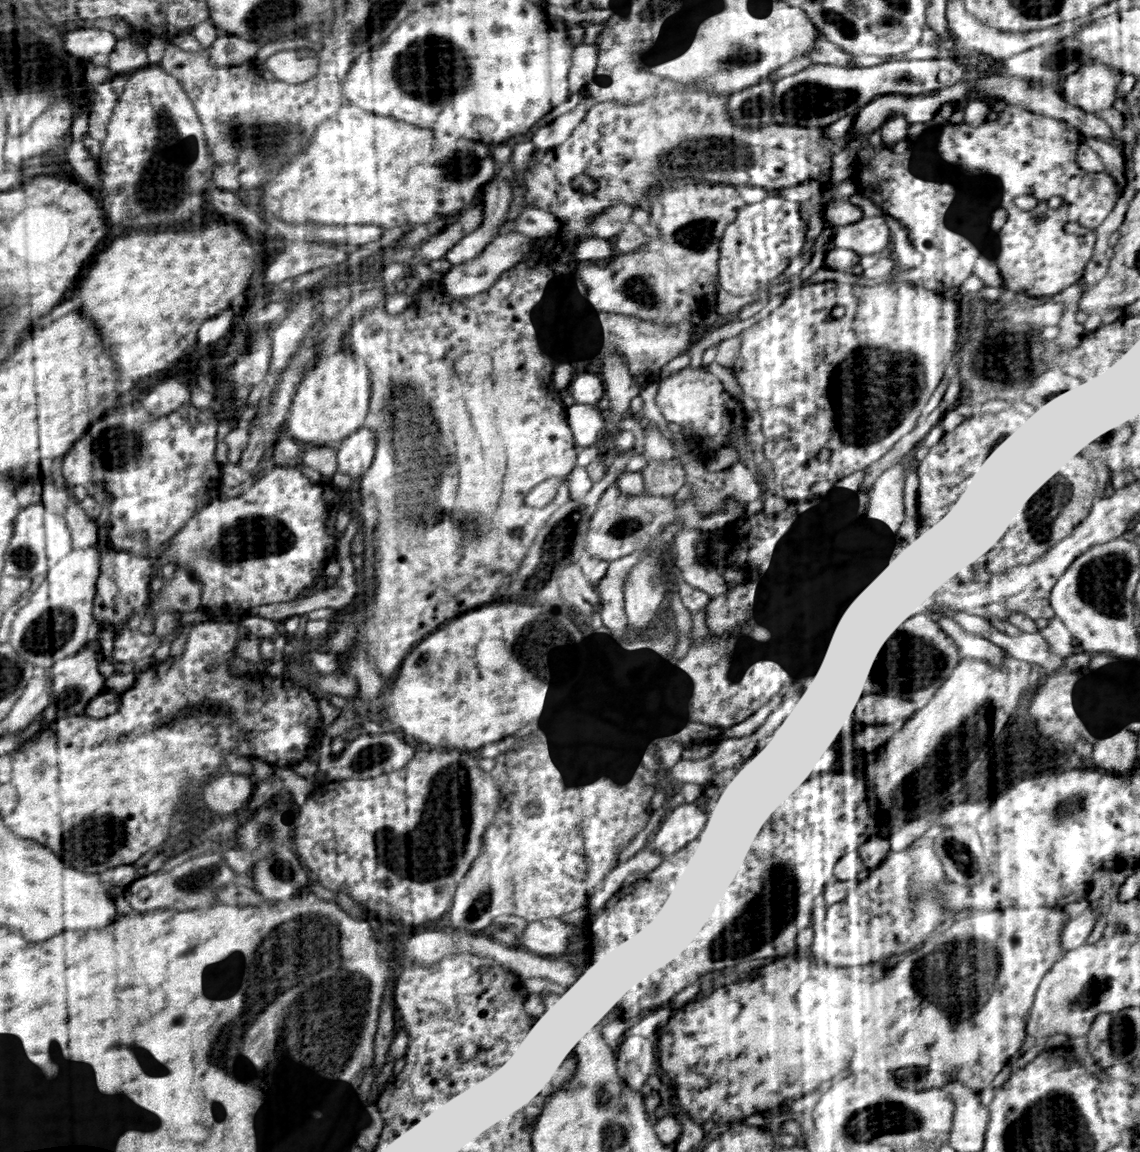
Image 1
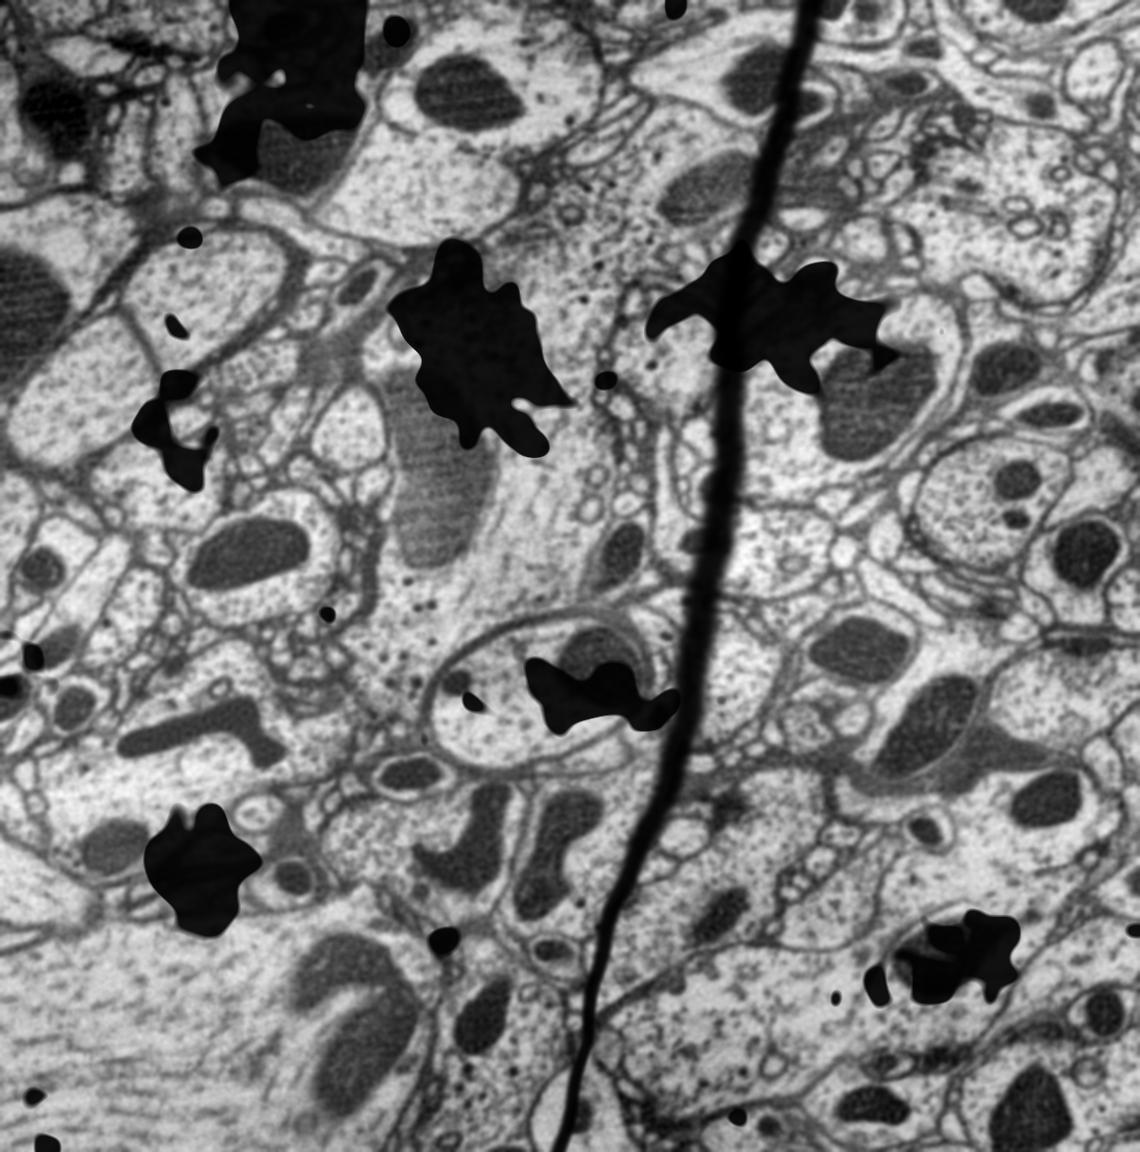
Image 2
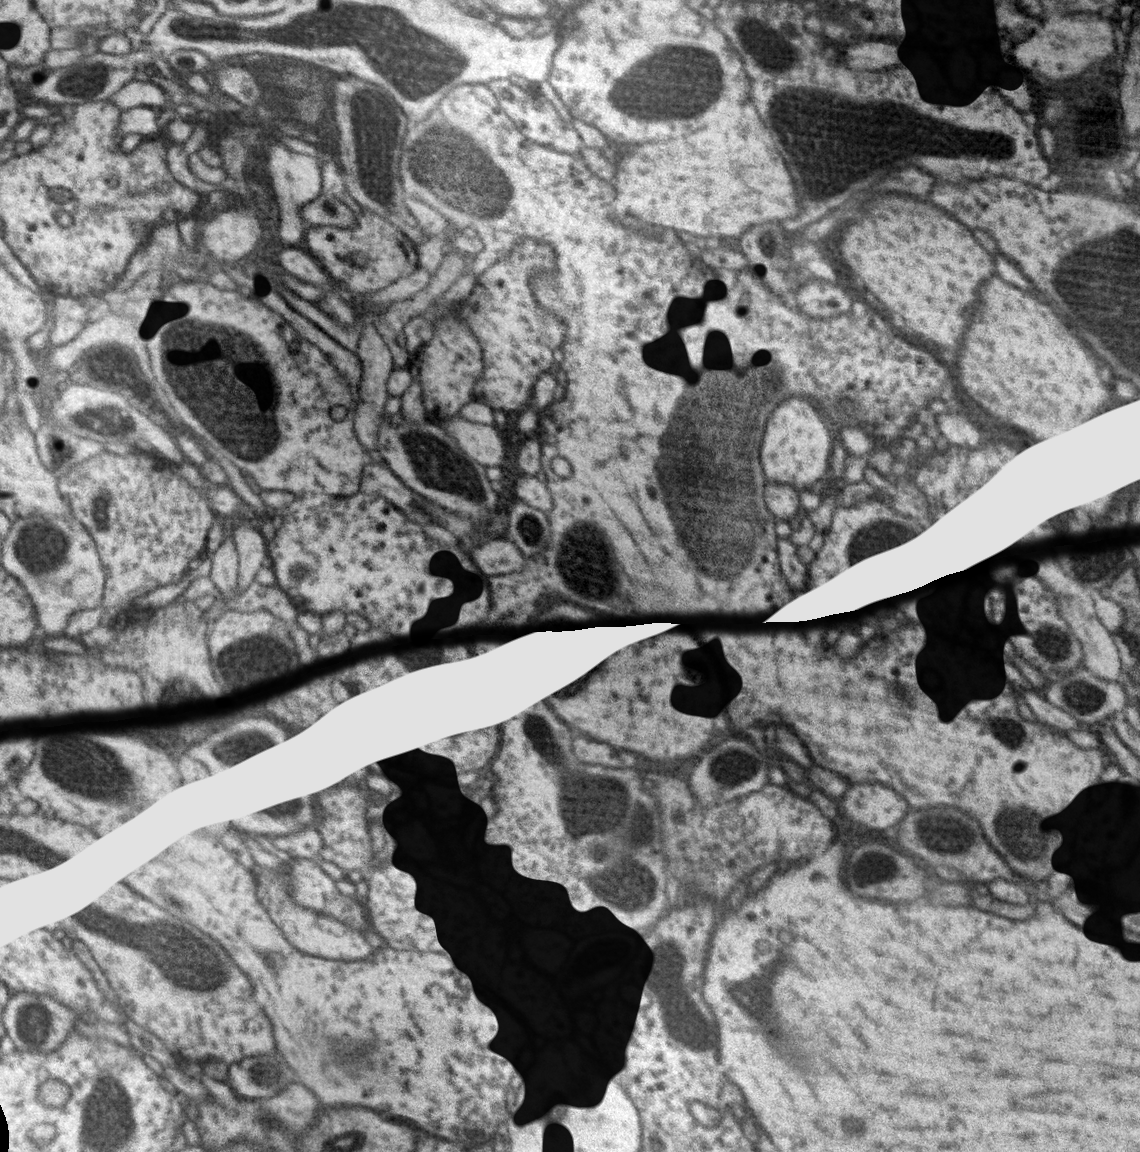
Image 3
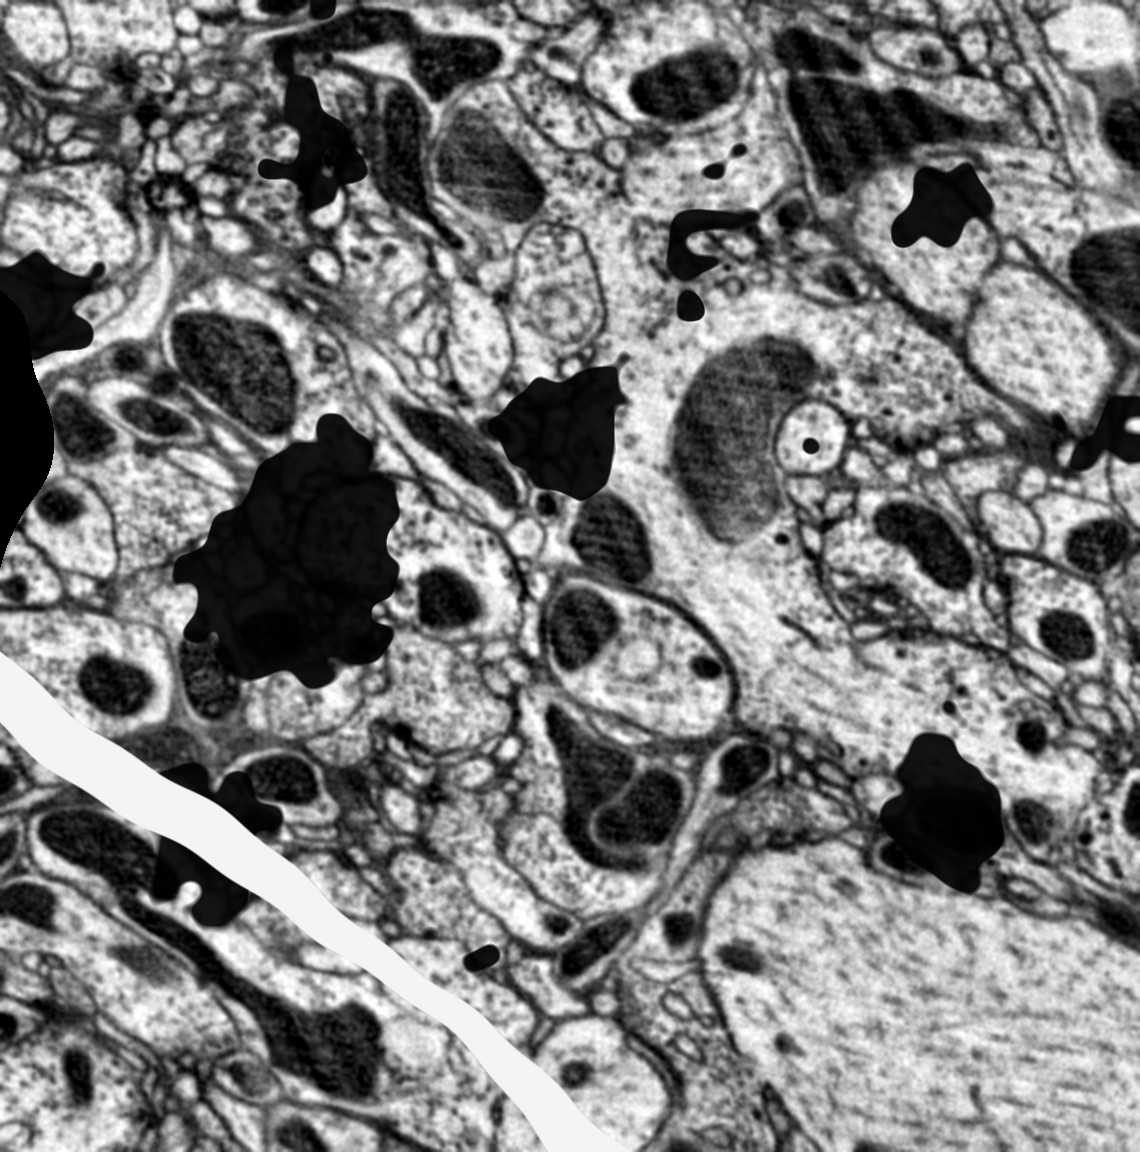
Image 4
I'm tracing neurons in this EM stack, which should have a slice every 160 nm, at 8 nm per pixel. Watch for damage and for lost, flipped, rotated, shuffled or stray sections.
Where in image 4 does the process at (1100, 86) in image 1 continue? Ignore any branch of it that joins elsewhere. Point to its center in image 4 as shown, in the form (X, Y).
(36, 30)

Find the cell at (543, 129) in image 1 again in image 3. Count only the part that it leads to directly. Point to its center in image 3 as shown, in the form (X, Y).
(530, 111)

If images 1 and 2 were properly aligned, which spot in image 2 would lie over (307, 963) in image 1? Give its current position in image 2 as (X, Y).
(338, 979)

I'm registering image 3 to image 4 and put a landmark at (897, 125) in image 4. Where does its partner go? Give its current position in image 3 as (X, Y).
(878, 134)

